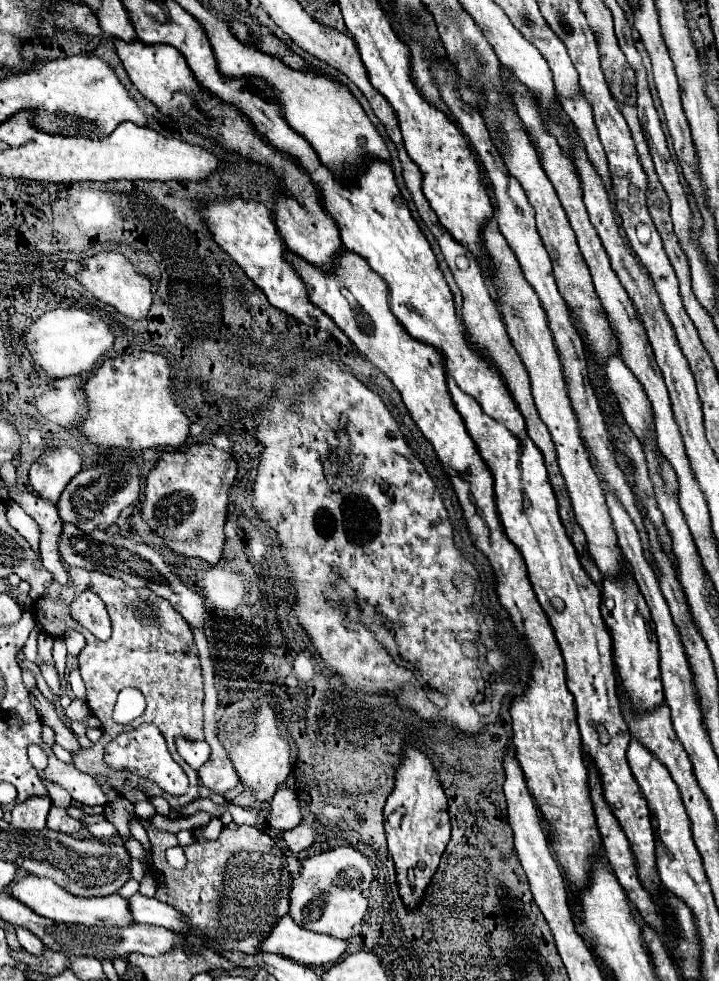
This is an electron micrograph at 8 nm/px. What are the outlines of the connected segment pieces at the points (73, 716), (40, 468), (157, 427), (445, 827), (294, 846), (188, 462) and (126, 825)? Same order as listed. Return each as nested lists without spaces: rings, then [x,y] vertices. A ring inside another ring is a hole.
[[[76,699],[64,711],[72,721],[82,721],[82,723],[86,723],[87,716],[90,715],[86,701],[76,701]]]
[[[70,447],[46,449],[30,467],[32,489],[48,501],[58,501],[70,479],[82,471],[82,457]]]
[[[134,351],[106,359],[84,383],[88,415],[80,431],[90,443],[118,449],[180,447],[188,437],[190,421],[170,395],[170,365],[162,355]]]
[[[412,747],[404,749],[404,759],[396,771],[396,787],[384,807],[384,829],[388,839],[388,853],[396,865],[400,897],[408,911],[416,911],[450,841],[450,819],[446,793],[438,781],[436,769],[424,753]],[[394,813],[400,815],[398,827],[390,825],[390,815]]]
[[[300,823],[298,827],[294,827],[294,829],[290,829],[290,831],[284,831],[284,833],[282,833],[282,839],[284,839],[288,851],[300,853],[302,849],[306,849],[306,847],[312,845],[314,835],[316,835],[316,829],[314,829],[314,827]]]
[[[196,443],[186,451],[164,451],[146,477],[142,519],[170,551],[214,565],[224,547],[226,505],[234,477],[234,457],[212,443]]]
[[[118,797],[114,799],[112,803],[108,803],[104,807],[104,815],[106,819],[116,827],[116,831],[122,835],[122,837],[129,837],[130,834],[130,817],[134,815],[134,805],[124,799],[124,797]]]

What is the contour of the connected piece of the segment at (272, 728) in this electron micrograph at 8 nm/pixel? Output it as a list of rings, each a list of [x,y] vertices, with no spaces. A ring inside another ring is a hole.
[[[242,699],[224,709],[218,721],[218,741],[226,749],[240,783],[250,791],[256,801],[270,801],[276,789],[290,773],[290,743],[280,735],[278,717],[262,699]]]

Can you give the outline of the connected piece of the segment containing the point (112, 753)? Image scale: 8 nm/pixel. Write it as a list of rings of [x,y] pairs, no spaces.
[[[140,725],[138,729],[132,731],[122,731],[118,737],[114,737],[104,751],[104,761],[108,767],[114,769],[128,769],[132,773],[138,773],[140,777],[146,777],[148,781],[156,783],[162,791],[180,797],[186,793],[188,789],[188,777],[182,771],[182,767],[178,763],[174,763],[174,759],[170,757],[168,749],[166,749],[166,741],[162,737],[162,733],[158,731],[158,727],[154,725]]]

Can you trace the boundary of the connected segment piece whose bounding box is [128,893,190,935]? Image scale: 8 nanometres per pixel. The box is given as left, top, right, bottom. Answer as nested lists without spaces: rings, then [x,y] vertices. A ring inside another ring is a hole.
[[[140,893],[130,897],[128,903],[130,903],[130,911],[132,911],[136,923],[166,927],[166,929],[182,933],[182,935],[190,933],[190,921],[186,919],[184,913],[172,909],[172,905],[166,905],[154,897],[144,897]]]

